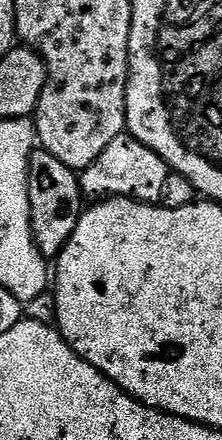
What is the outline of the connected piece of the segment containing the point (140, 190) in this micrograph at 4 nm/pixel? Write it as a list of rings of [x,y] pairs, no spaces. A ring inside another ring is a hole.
[[[122,133],[106,148],[102,148],[102,156],[94,160],[79,175],[80,188],[83,197],[88,200],[103,200],[105,198],[133,198],[135,202],[159,203],[162,187],[166,185],[166,176],[170,173],[166,160],[158,156],[146,144],[142,144],[130,133]]]

